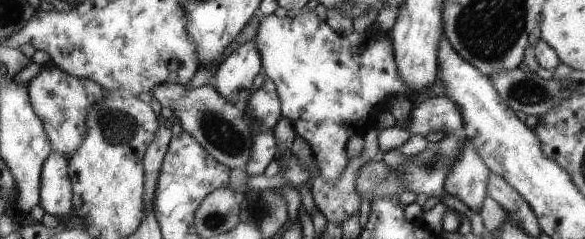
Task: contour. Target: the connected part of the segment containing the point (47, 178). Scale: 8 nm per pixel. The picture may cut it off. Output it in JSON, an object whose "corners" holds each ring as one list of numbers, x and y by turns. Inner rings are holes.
{"corners":[[50,151,42,166,42,210,56,217,65,217,72,211,72,184,68,158,60,152]]}

